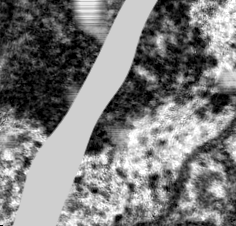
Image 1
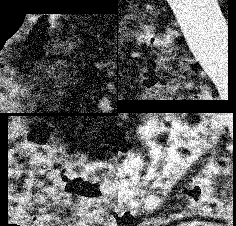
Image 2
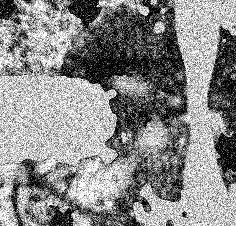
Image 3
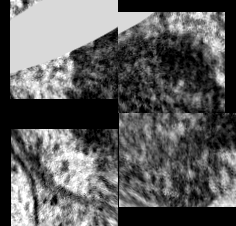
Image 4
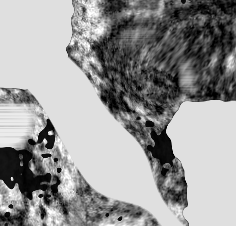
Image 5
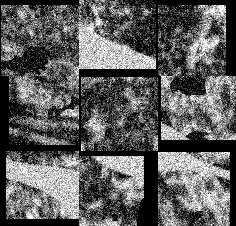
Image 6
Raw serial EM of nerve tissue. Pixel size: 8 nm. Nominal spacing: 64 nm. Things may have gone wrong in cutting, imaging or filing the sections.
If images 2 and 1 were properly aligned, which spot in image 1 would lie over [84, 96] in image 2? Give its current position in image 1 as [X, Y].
[44, 67]

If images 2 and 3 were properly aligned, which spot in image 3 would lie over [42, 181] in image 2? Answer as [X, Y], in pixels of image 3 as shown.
[26, 60]

